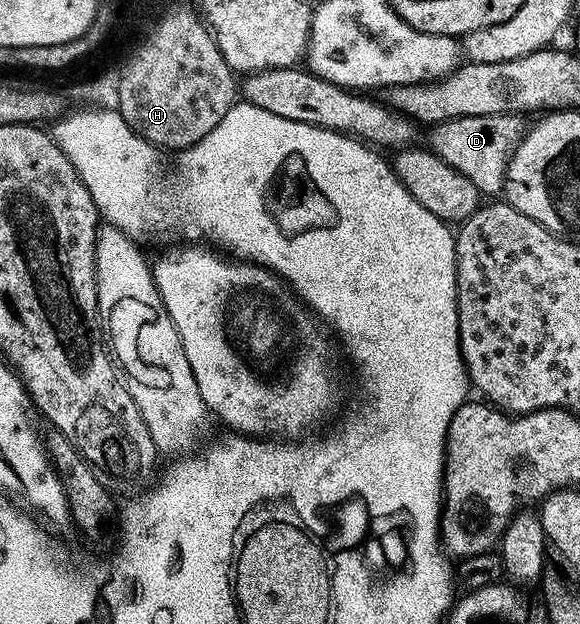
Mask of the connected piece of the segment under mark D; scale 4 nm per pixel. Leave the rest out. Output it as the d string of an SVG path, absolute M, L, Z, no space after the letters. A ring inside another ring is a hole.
M515 112L506 114L486 114L485 116L458 116L431 125L427 143L442 162L454 166L485 197L496 198L504 192L504 182L508 174L508 163L515 154L516 147L526 135L525 117Z

